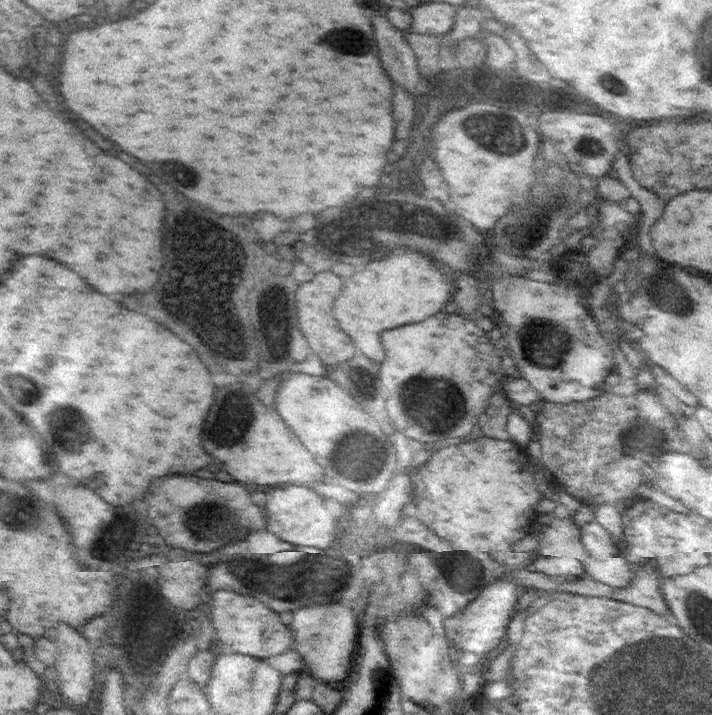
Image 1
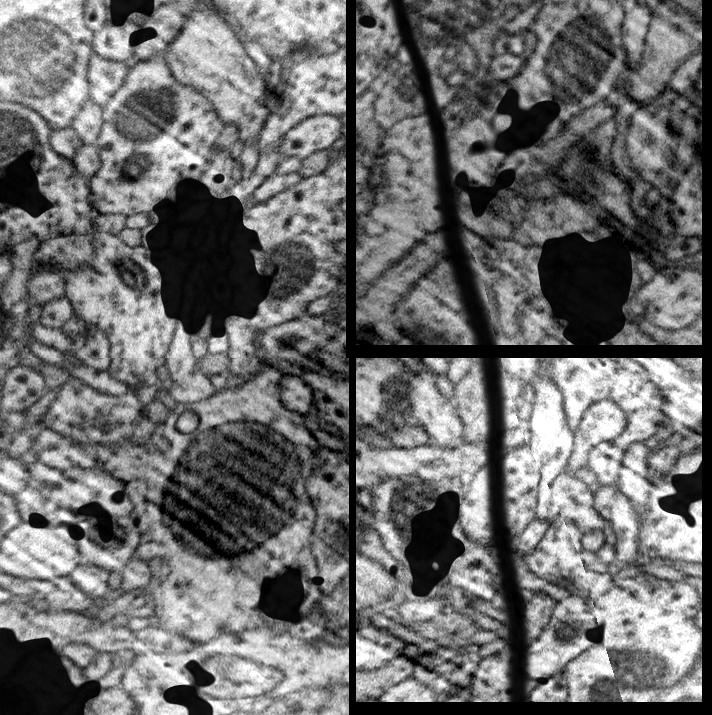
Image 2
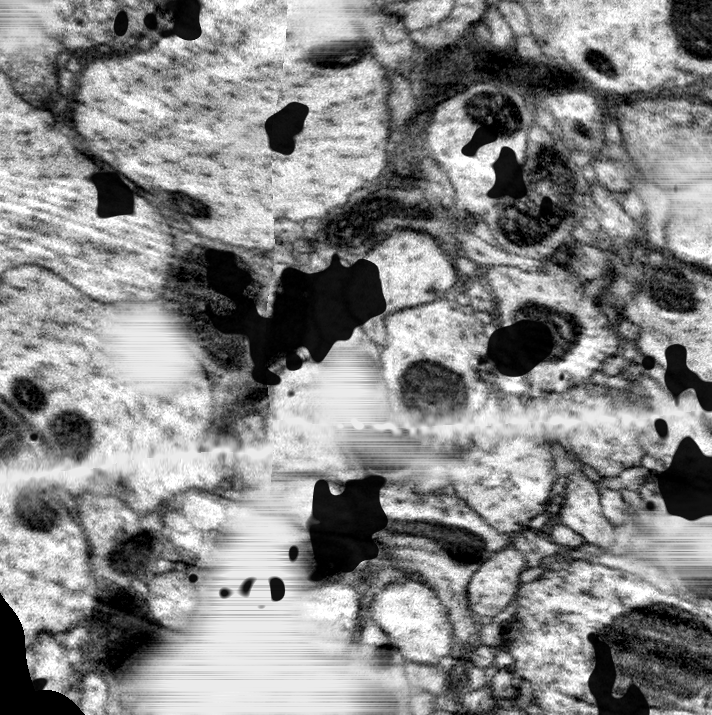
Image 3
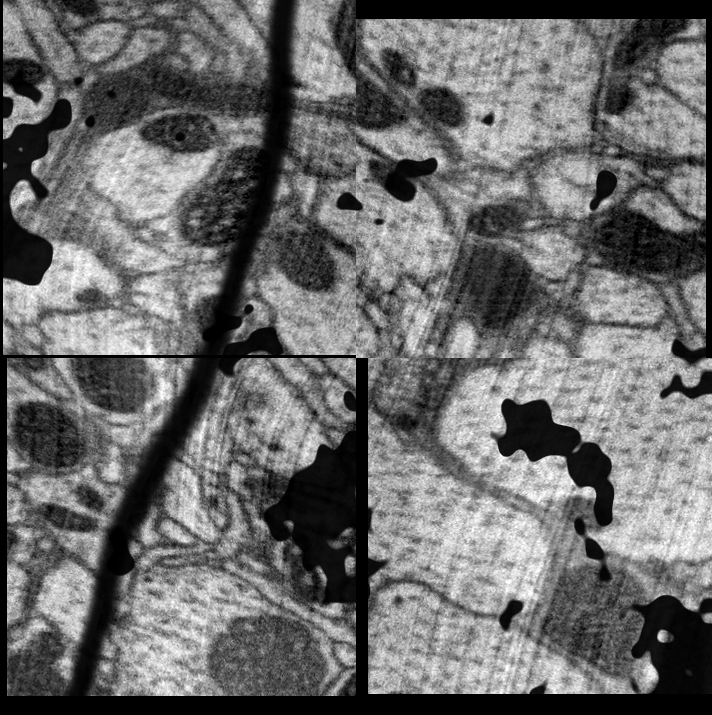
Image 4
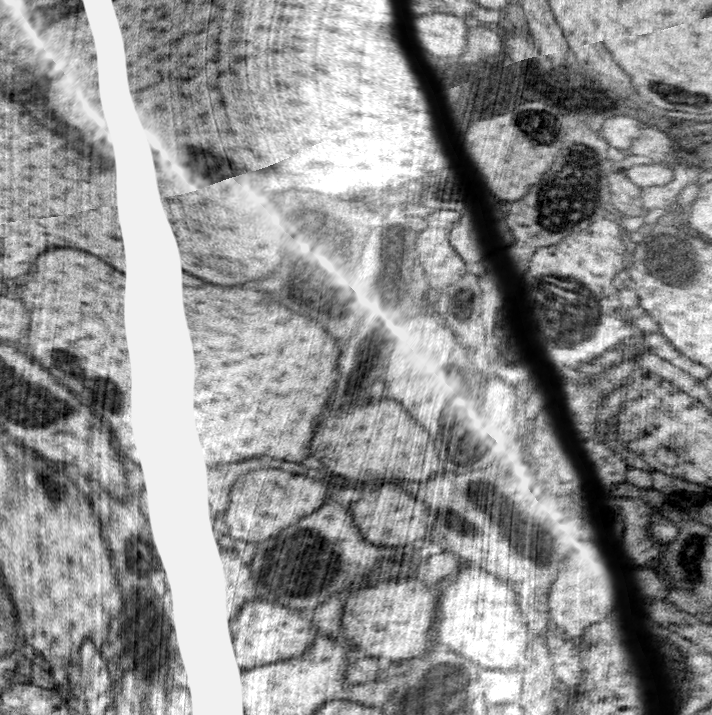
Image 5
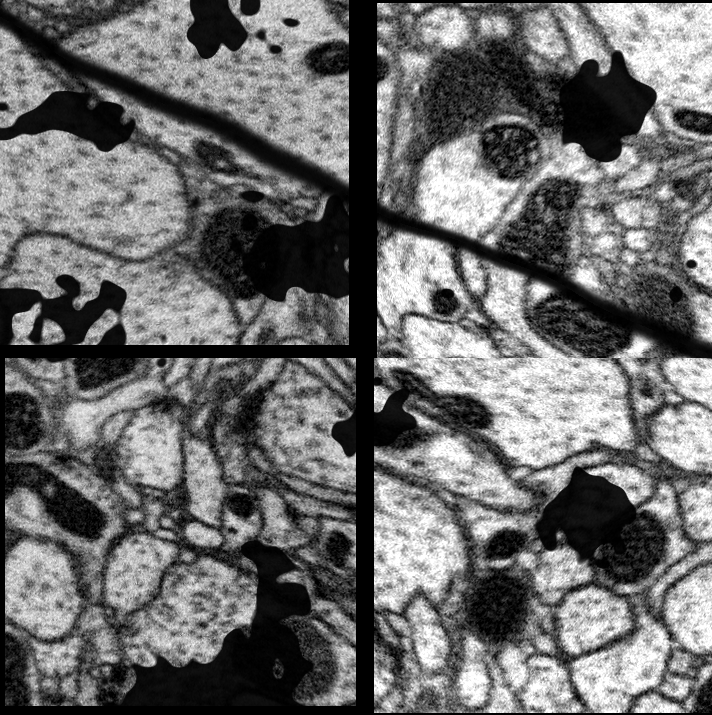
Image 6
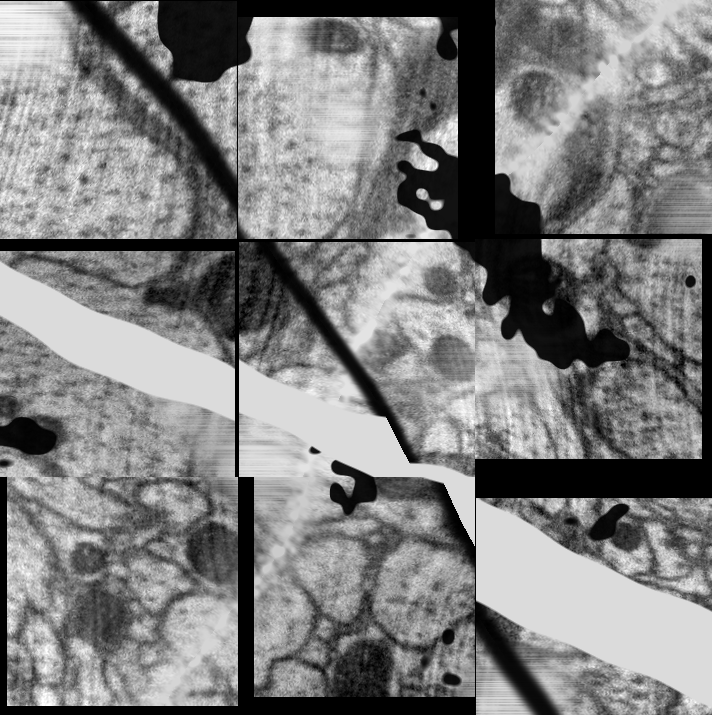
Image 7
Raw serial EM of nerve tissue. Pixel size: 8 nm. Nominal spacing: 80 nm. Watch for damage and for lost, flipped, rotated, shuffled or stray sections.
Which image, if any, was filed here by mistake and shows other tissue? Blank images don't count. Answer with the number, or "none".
2

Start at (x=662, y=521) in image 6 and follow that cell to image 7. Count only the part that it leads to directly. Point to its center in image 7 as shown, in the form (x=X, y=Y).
(x=220, y=554)

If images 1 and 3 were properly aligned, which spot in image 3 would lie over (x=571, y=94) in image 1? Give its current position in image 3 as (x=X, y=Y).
(x=559, y=72)

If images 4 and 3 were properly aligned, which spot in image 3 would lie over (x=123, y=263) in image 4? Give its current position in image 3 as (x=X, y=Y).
(x=461, y=255)

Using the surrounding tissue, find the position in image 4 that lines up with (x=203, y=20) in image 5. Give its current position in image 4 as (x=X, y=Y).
(x=624, y=389)

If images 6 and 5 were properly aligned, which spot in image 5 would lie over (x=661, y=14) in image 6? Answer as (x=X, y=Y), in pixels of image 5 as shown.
(x=610, y=10)

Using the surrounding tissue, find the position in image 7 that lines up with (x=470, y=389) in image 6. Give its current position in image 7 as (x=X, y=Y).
(x=60, y=412)

